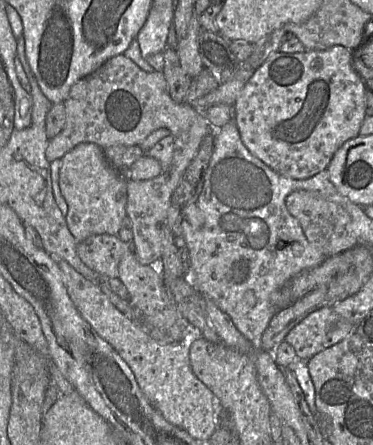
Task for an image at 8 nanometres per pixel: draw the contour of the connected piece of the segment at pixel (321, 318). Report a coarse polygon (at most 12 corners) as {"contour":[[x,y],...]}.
{"contour":[[332,306],[310,312],[285,336],[299,360],[354,333]]}

